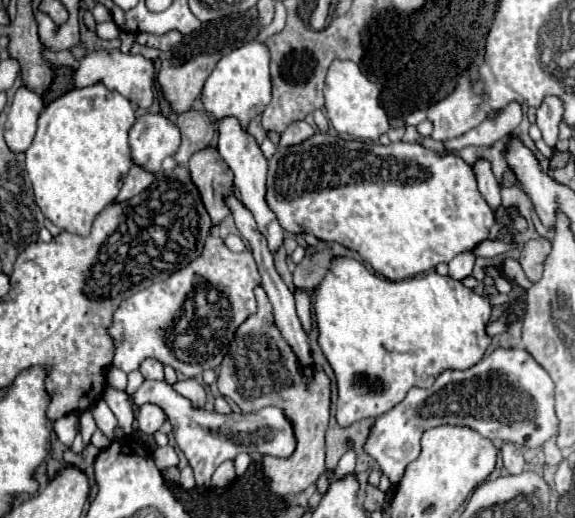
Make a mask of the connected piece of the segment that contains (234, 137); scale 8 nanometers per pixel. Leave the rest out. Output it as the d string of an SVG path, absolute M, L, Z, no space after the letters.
M225 117L217 125L219 125L219 145L217 145L217 151L223 157L223 161L227 163L227 167L233 171L233 183L239 189L241 201L253 213L253 217L257 221L257 227L265 235L271 253L277 253L277 249L283 245L283 233L285 231L283 231L283 227L279 225L277 217L273 215L273 211L269 209L269 205L265 201L267 159L263 157L263 153L261 153L259 145L255 143L255 139L247 131L241 129L241 125L239 125L239 121L235 117Z

